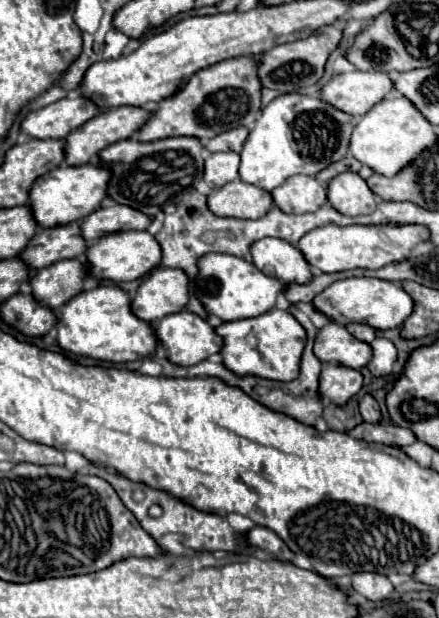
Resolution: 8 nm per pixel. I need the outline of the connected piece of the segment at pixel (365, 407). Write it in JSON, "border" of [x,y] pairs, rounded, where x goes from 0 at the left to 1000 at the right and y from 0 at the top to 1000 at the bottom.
{"border":[[[831,636],[831,639],[822,642],[822,649],[818,649],[818,665],[822,665],[822,675],[827,675],[831,681],[841,681],[841,684],[859,684],[859,681],[863,681],[868,665],[863,665],[863,655],[859,655],[859,649],[850,646],[845,636]]]}

